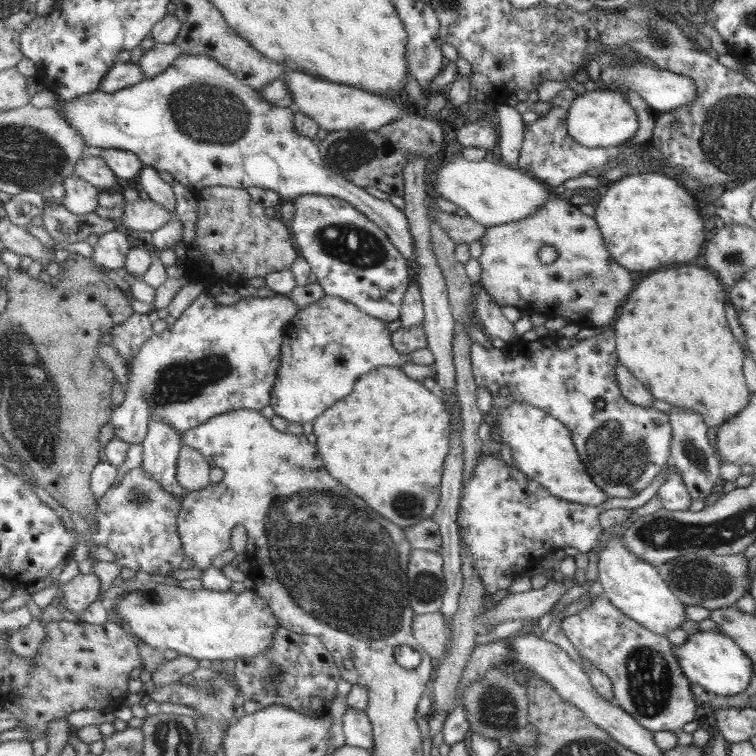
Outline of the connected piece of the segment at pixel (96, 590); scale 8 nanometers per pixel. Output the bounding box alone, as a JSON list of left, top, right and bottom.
[59,573,102,613]

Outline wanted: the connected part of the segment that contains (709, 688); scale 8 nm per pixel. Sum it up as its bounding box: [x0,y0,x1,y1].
[672,631,754,696]

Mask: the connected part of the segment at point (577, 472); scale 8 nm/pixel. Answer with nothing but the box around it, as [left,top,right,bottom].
[492,401,608,507]

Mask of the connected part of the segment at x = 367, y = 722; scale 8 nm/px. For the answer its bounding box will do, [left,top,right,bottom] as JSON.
[343,706,375,752]

